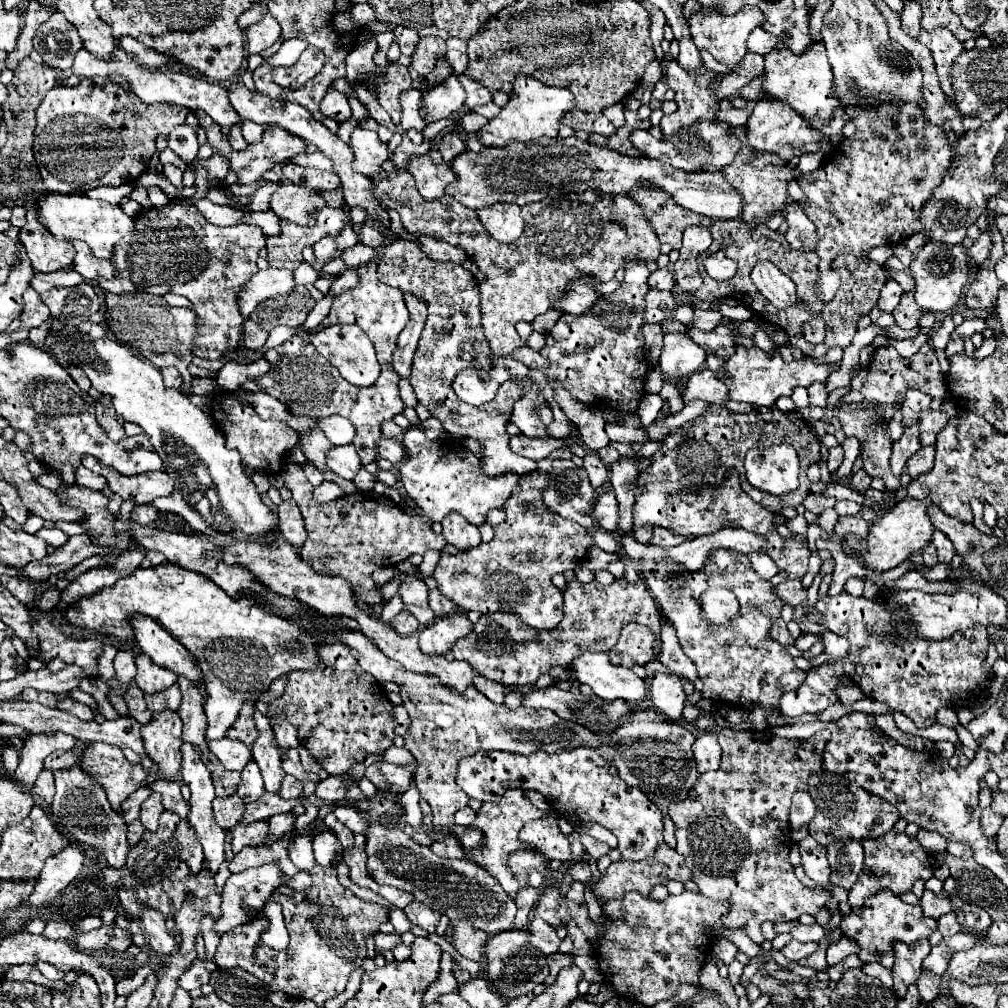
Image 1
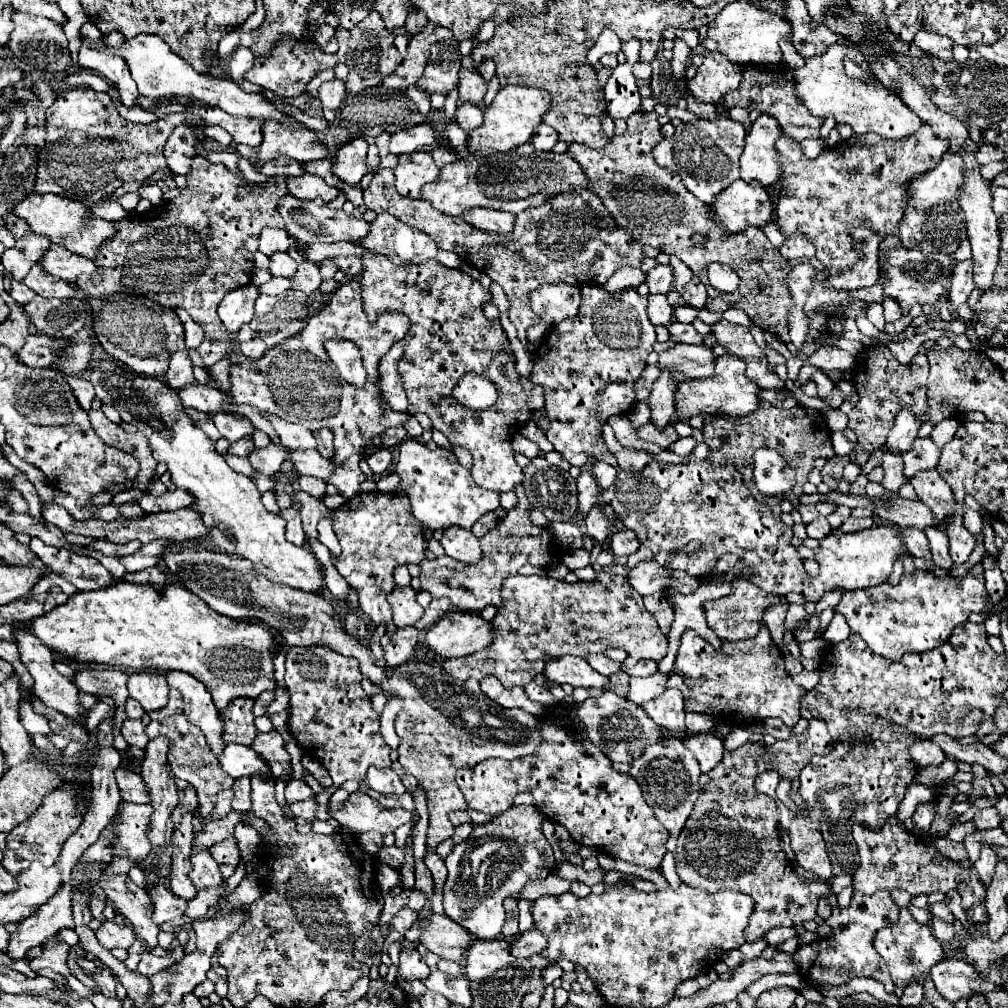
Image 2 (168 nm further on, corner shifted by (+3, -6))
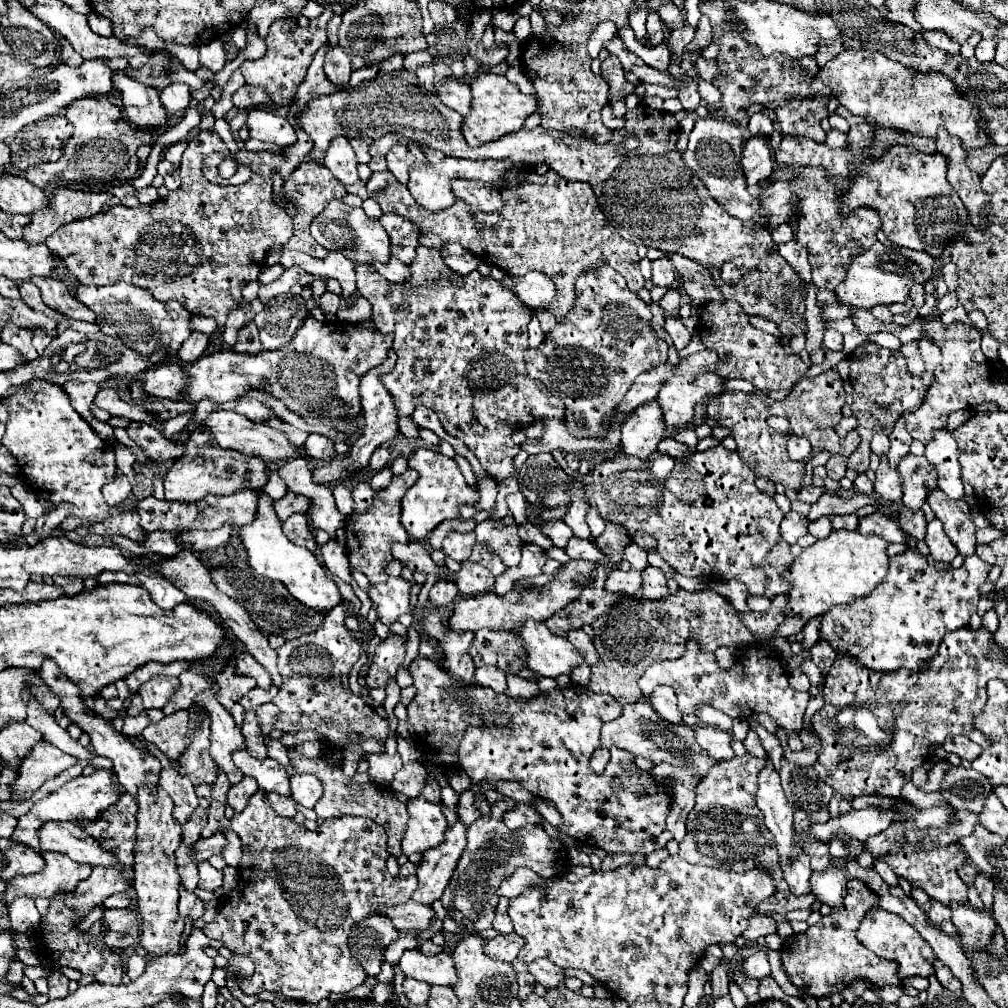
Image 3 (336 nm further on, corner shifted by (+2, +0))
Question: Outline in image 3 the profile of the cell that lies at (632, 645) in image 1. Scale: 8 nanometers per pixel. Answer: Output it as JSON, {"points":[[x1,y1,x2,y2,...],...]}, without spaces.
{"points":[[571,630,571,632,567,632,567,640,575,646,577,652,583,654,585,664,595,664,595,662,599,662,599,654,595,652,591,638,589,638,583,630]]}

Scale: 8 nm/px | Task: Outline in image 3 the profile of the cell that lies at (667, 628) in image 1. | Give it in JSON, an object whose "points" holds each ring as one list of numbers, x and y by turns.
{"points":[[649,566,643,572,643,588,641,594,651,598,651,600,659,600,663,596,669,596,669,588,667,588,667,578,663,574,661,568,653,568]]}

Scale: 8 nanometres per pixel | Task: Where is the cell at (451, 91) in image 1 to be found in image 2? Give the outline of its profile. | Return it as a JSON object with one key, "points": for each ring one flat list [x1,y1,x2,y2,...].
{"points":[[424,122,424,124,416,124,412,128,394,132,390,144,392,144,390,148,392,148,394,154,406,154,406,152,420,150,424,146,432,146,434,144,432,124,430,122]]}

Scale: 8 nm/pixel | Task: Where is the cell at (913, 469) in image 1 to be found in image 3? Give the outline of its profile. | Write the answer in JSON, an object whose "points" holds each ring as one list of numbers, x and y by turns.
{"points":[[939,488,931,492,929,506,937,514,937,518,943,522,945,532,949,540,955,544,961,556,975,554,975,524,971,518,971,510,963,500,951,500,945,496]]}

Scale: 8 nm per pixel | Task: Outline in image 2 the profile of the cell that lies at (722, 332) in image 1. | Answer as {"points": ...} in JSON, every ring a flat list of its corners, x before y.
{"points":[[674,344,672,348,658,354,658,366,668,366,680,380,710,378,714,374,714,364,714,350,706,344]]}

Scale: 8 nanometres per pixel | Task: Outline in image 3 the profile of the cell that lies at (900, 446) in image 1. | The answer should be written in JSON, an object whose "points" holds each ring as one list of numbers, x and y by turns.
{"points":[[881,456,881,464,875,470,875,494,887,502,895,502,901,498,903,490,899,488,899,472,887,464,887,458]]}

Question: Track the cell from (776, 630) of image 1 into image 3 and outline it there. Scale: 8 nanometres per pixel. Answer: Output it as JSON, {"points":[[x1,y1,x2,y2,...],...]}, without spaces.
{"points":[[775,596,771,602,771,608,767,612,741,612,739,618,743,622,743,626,747,626,747,630,751,630,751,634,757,640,763,638,771,638,773,630,777,628,777,624,781,624,783,616,779,616,779,612,783,610,783,604,787,604,787,596]]}

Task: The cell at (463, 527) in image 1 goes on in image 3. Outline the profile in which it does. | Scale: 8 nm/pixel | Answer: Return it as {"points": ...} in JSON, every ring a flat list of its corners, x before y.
{"points":[[451,532,445,540,443,540,443,552,453,558,455,562,463,562,471,556,471,550,475,546,475,534,459,534,459,532]]}

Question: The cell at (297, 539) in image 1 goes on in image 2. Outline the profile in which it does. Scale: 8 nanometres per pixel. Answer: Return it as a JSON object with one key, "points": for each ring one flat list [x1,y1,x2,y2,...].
{"points":[[288,508,288,510,280,510,280,516,286,518,286,540,292,542,294,546,304,546,304,530,302,530,302,520,298,510]]}

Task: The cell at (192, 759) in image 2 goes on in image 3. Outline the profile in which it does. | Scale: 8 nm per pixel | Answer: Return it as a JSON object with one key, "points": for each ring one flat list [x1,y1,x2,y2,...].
{"points":[[179,710,171,716,165,716,161,722,147,726,143,730,143,738,159,746,169,760,177,760,187,748,187,722,189,712]]}

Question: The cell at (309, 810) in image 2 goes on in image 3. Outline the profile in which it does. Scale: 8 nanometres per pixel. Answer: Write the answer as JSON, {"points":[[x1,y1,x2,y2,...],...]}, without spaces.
{"points":[[271,792,271,794,265,796,265,800,267,800,267,804,269,804,269,806,279,814,279,816,293,818,295,812,297,812,297,804,295,804,293,798,283,800,283,796,275,796,275,792]]}

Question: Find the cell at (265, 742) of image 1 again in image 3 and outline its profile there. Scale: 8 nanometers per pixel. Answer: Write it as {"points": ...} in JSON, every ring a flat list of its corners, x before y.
{"points":[[259,790,255,796,251,796,247,808,241,812,241,814,235,814,231,818,231,828,239,834,241,842,243,842,243,858,241,858,241,864,239,864,239,886,235,890,231,890,229,894,225,894,221,898,221,908,219,908,219,914,217,918,207,924,203,928,205,936,207,938,213,938,213,932,221,932,221,942,225,948,229,948,233,954,243,954,243,956,249,956,253,962,255,962,255,972,253,976,249,976,247,980,243,980,243,984,239,984,239,988,245,992,245,994,259,994,263,990,271,990,271,992,279,992,279,994,285,994,289,1000,297,1000,297,1002,321,1002,323,998,329,998,331,994,347,994,349,990,357,988,363,984,363,980,367,978,363,966,359,964,359,960,349,952,349,946,347,946,347,938,349,938,349,930,353,924,365,920,367,916,373,914,373,908,371,908,371,896,387,896,389,900,395,900,395,902,403,902,403,900,409,900,411,894,415,892,417,888,417,876,407,876,407,878,395,878,389,874,387,870,387,858,389,858,389,852,387,852,387,834,383,830,383,826,379,826,377,822,373,822,371,818,365,818,365,816,343,816,343,818,333,818,333,820,327,820,319,826,317,832,309,832,303,824,295,824,291,818,281,818,281,816,275,816,275,812,271,812,271,808,267,808,267,802,263,800,265,792]]}

